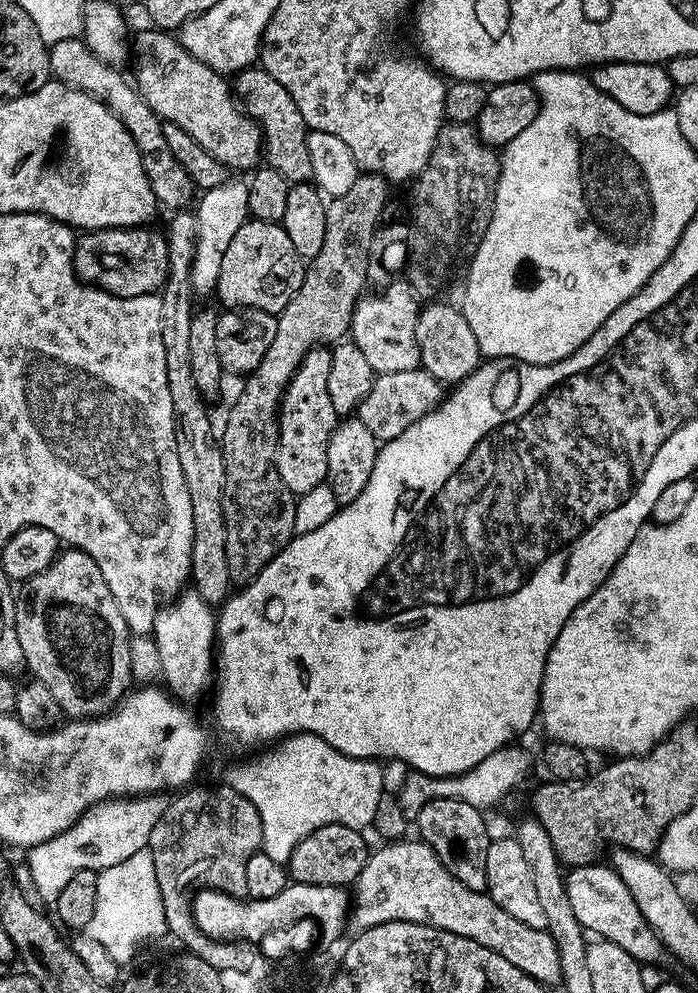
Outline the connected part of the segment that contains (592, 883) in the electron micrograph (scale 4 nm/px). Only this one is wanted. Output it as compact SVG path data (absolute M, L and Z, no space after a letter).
M593 862L573 867L565 875L566 895L570 898L570 906L574 909L574 918L578 918L585 933L622 946L622 950L626 950L626 954L639 960L641 965L658 963L663 956L666 956L664 943L646 922L642 910L638 910L638 902L634 902L634 894L630 894L626 882L622 882L620 875L607 863L600 863Z

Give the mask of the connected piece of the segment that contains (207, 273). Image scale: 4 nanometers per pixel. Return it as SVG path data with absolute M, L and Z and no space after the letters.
M229 178L222 186L214 186L214 190L204 192L195 205L196 213L196 245L192 259L192 273L190 282L192 291L197 297L215 293L218 274L222 274L222 258L234 234L249 219L248 214L248 185L243 179Z

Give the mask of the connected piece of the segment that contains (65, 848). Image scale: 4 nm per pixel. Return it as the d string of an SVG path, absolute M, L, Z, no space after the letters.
M149 794L135 798L113 798L97 804L94 808L89 808L75 824L71 824L62 834L27 849L26 871L31 887L36 887L37 894L48 903L48 906L55 905L58 894L62 894L66 882L70 882L70 878L74 878L78 870L94 870L99 874L105 868L118 866L118 862L126 862L126 858L145 851L150 838L150 830L154 830L158 818L162 818L165 807L166 800L163 795Z

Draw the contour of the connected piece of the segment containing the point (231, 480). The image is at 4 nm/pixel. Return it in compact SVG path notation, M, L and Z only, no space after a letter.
M360 174L357 175L354 186L350 186L350 190L346 190L346 194L331 197L326 204L326 238L322 238L322 250L318 250L318 254L311 257L307 261L304 277L302 278L302 286L298 286L298 290L294 294L294 298L290 298L290 302L286 302L286 306L276 316L278 322L278 331L274 333L274 342L270 342L270 350L266 350L266 358L262 358L262 362L258 362L258 366L252 372L248 373L243 381L244 389L240 392L240 397L232 404L232 409L228 412L228 417L224 420L224 436L219 437L218 443L224 450L224 461L226 462L226 486L224 487L224 521L226 522L226 566L230 566L230 578L233 585L243 586L252 581L263 568L277 556L286 545L292 541L292 537L297 535L294 526L294 514L296 513L297 497L286 486L286 482L282 482L282 478L273 474L274 465L276 463L276 445L280 442L280 422L278 413L280 411L280 401L284 398L284 391L287 390L288 384L294 378L294 374L298 370L298 366L306 358L306 354L312 348L321 346L331 346L347 337L352 326L352 315L356 309L356 304L361 296L365 295L366 288L364 284L369 283L368 279L368 255L370 254L370 242L374 238L376 229L382 223L380 215L384 212L384 203L388 200L388 191L390 185L383 176L379 174Z

